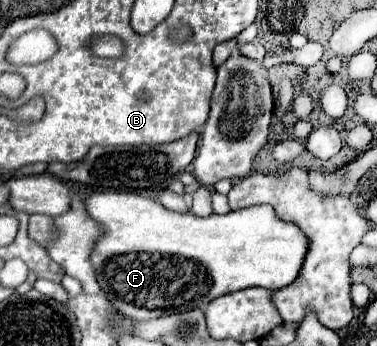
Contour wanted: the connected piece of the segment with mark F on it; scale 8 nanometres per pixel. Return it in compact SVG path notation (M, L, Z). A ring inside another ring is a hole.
M131 192L83 194L83 204L103 228L91 250L97 282L109 302L137 322L205 308L217 296L251 286L285 288L299 274L307 250L305 234L277 218L271 206L197 218L191 212L171 212L157 200Z

